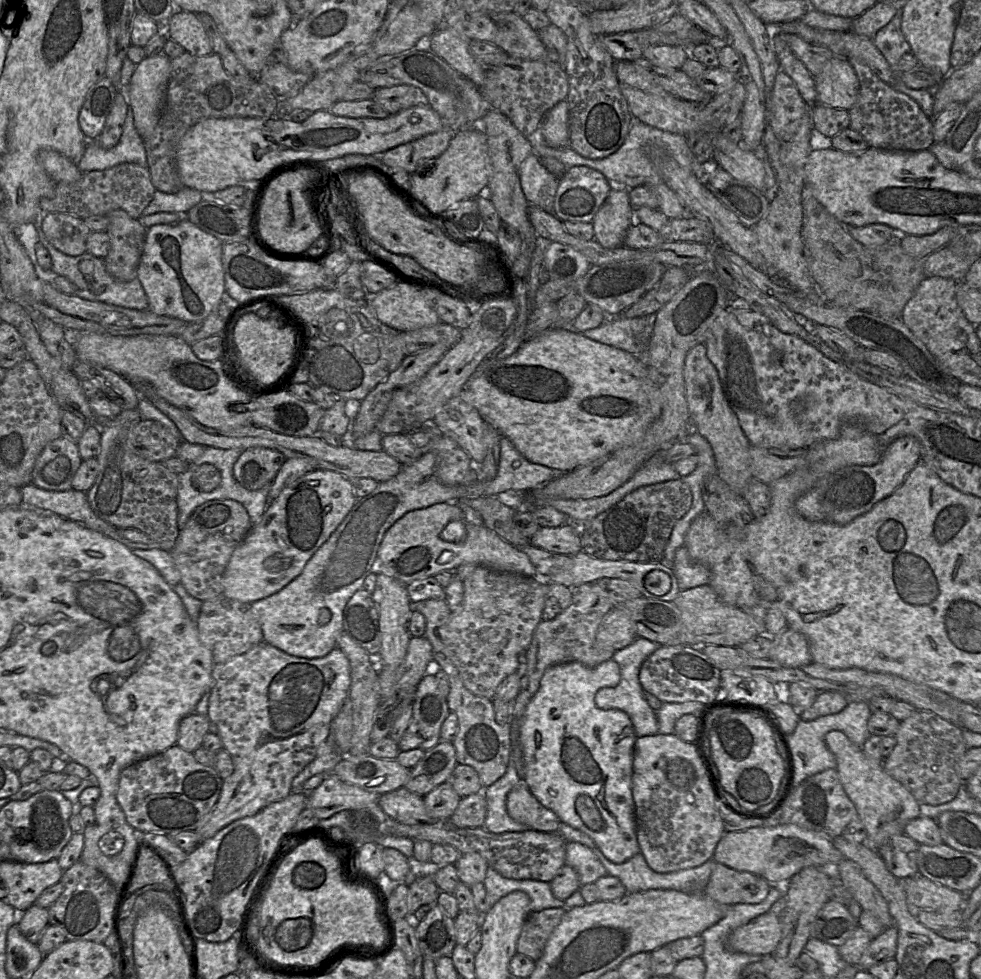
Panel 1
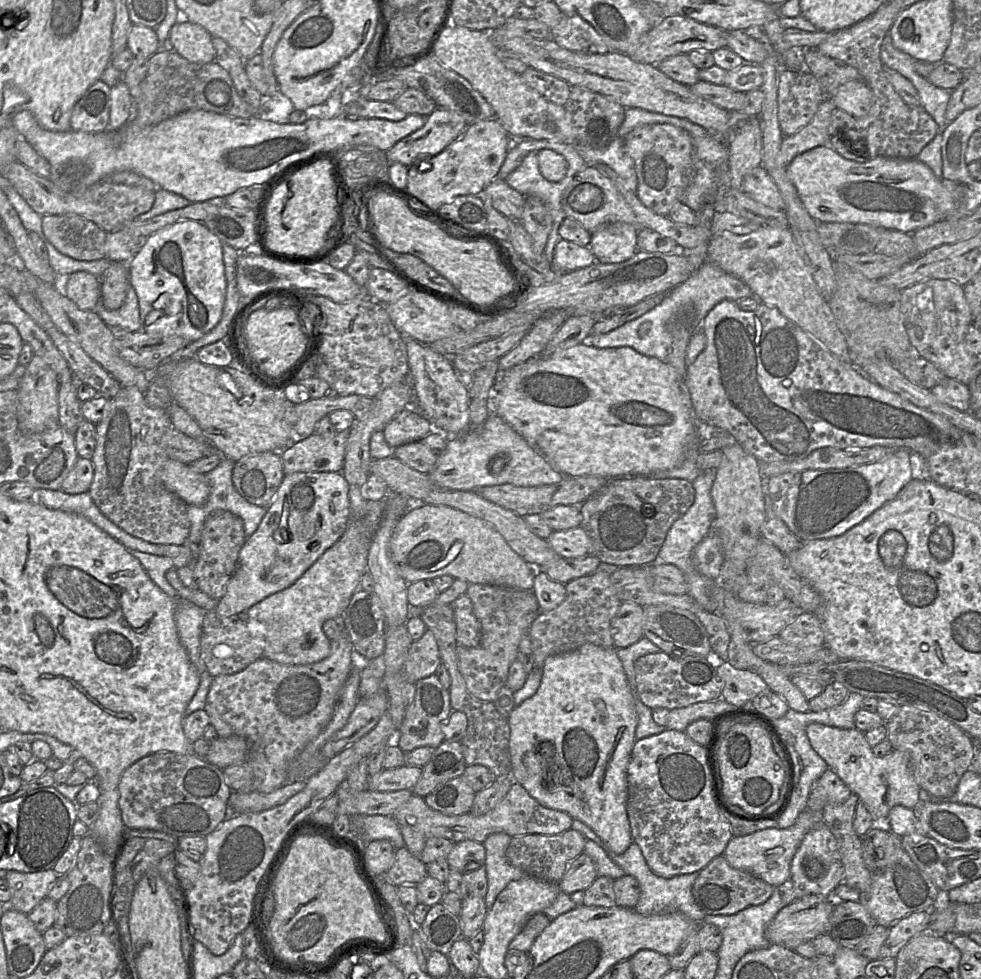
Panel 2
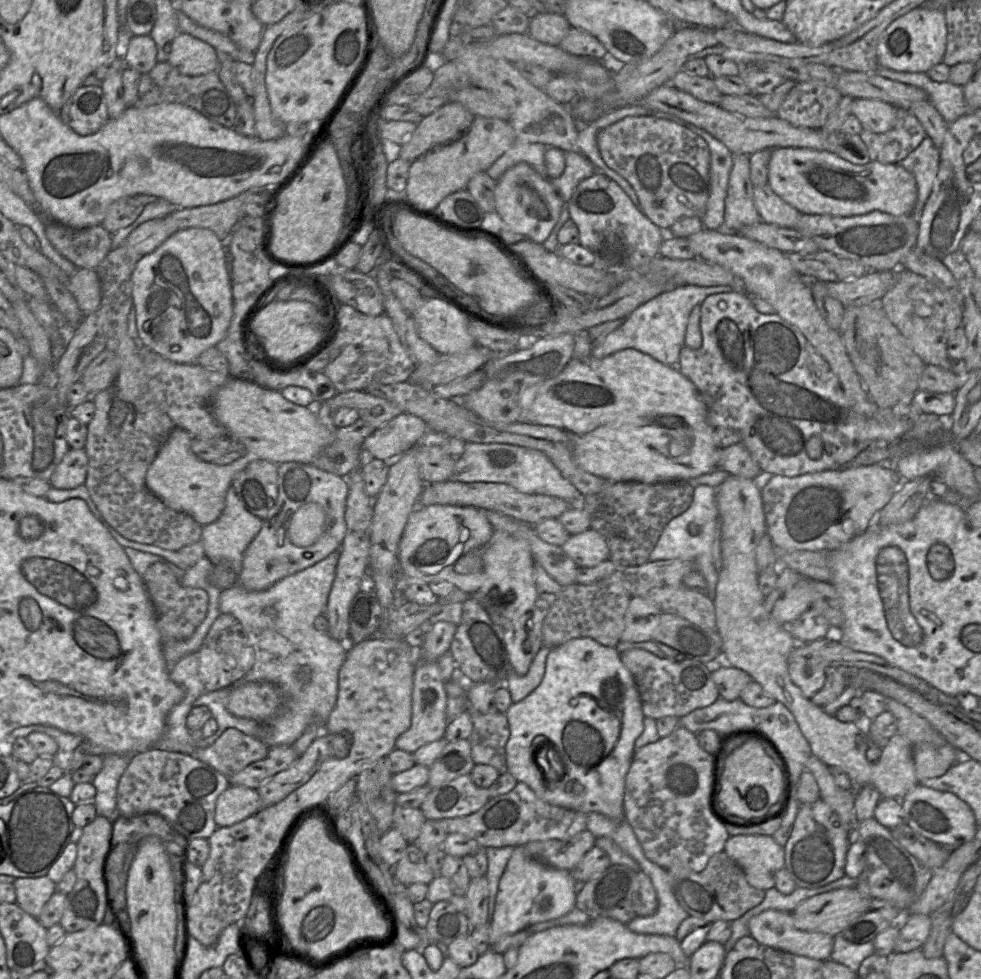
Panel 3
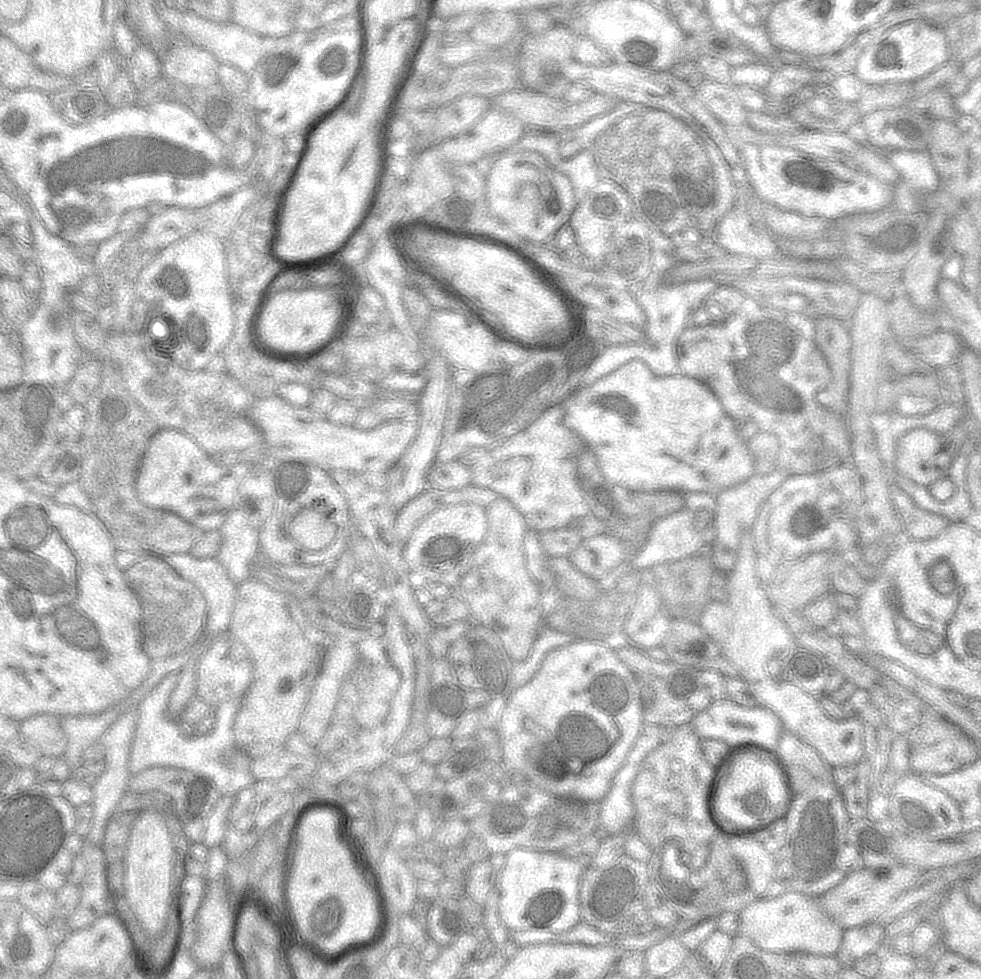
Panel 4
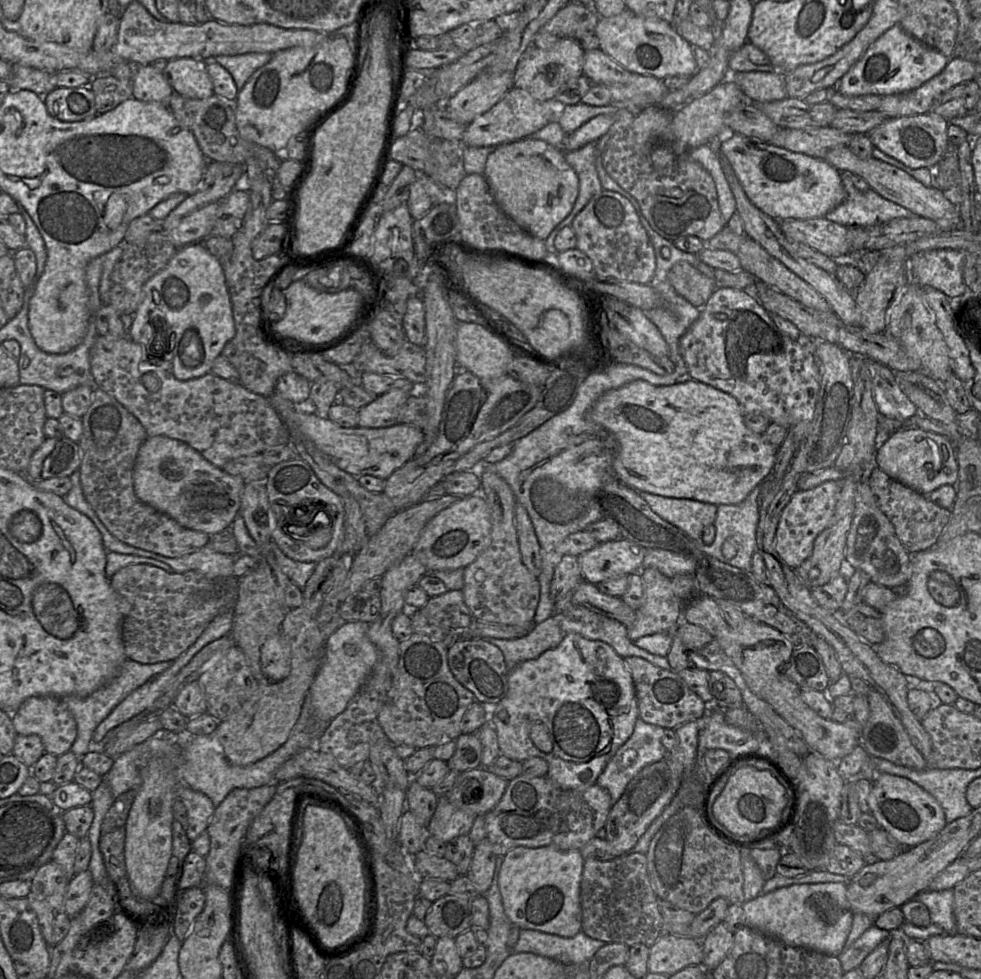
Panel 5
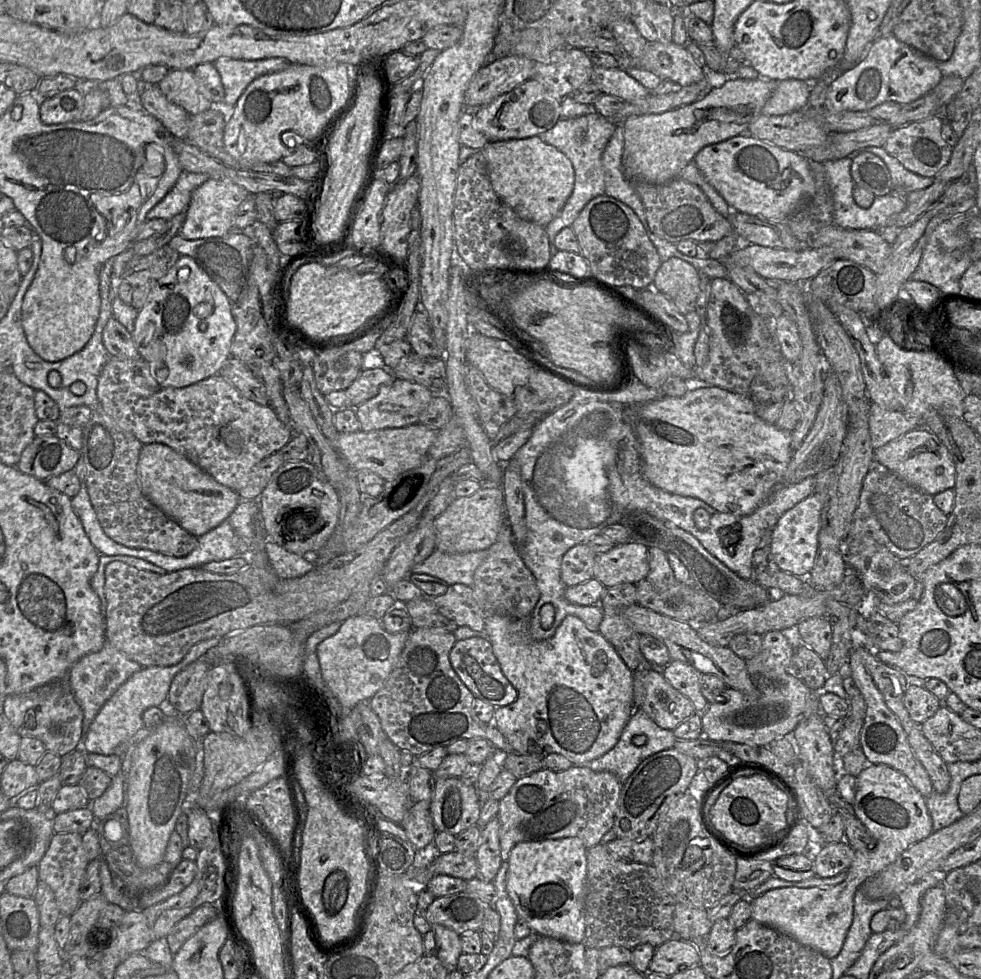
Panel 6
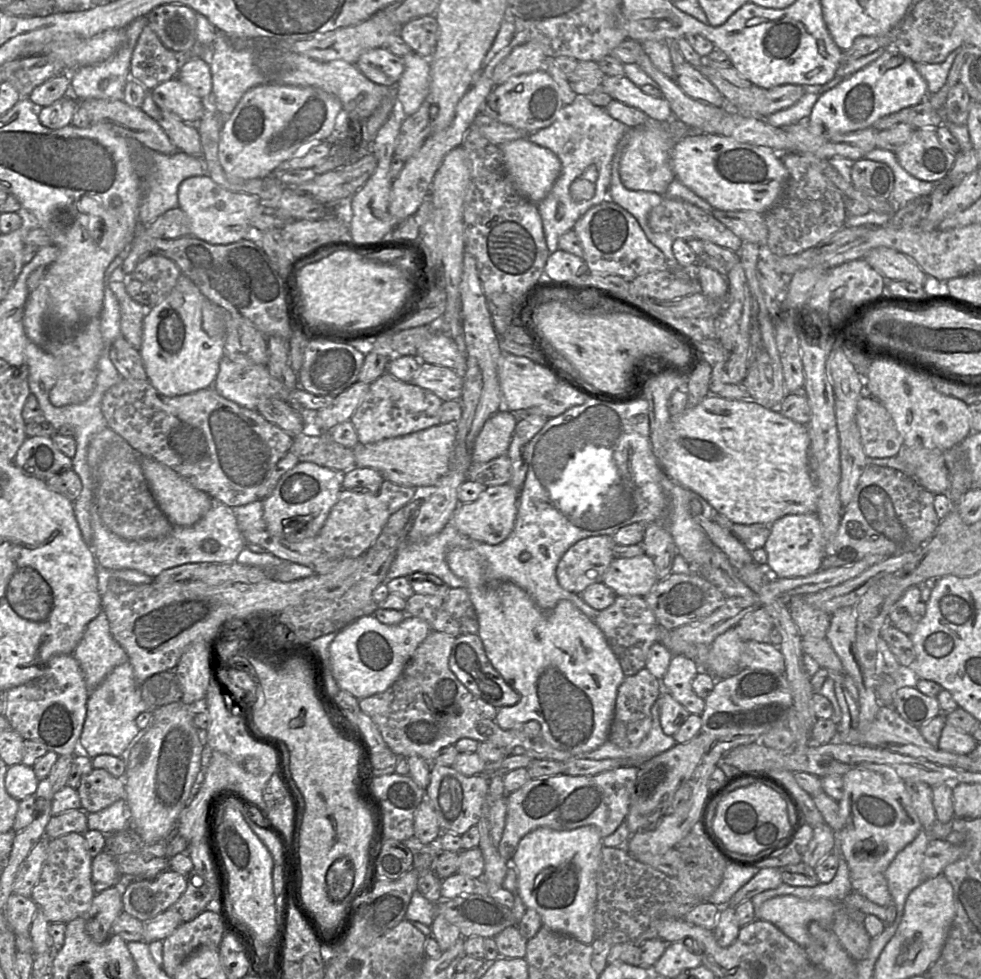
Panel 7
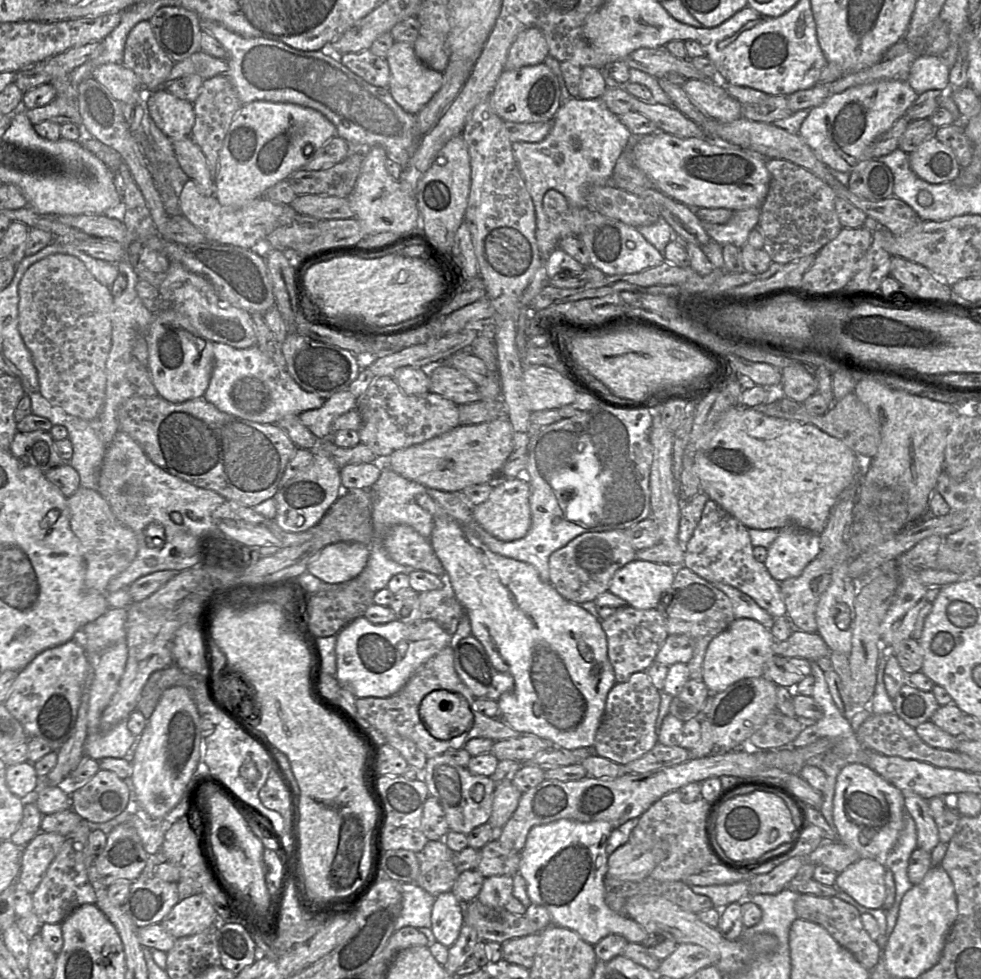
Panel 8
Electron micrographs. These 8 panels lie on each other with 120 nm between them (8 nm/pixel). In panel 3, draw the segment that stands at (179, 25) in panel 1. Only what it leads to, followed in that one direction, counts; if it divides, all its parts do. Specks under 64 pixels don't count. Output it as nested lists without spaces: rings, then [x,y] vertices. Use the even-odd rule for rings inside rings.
[[[180,32],[172,41],[172,49],[166,62],[183,75],[200,76],[217,71],[219,56],[210,44]]]

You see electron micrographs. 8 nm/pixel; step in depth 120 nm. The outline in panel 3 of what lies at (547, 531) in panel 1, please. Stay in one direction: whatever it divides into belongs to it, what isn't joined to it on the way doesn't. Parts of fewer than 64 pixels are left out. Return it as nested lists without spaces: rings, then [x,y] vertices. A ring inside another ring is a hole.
[[[592,529],[570,535],[561,548],[578,567],[594,567],[610,556],[605,538]]]

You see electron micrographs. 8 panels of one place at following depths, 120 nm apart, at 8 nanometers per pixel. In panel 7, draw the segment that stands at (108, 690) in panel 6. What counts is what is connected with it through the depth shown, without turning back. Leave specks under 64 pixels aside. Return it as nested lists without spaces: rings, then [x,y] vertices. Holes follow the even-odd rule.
[[[104,610],[89,622],[72,654],[83,672],[88,696],[116,666],[129,661],[125,650],[112,637]]]

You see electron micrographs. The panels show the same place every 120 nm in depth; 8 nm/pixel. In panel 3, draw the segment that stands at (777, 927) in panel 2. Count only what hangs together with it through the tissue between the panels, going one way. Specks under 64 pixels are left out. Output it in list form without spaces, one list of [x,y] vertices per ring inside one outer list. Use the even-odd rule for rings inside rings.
[[[856,887],[839,888],[817,894],[802,901],[792,911],[793,924],[802,931],[821,932],[835,937],[867,909],[871,900],[861,895]]]

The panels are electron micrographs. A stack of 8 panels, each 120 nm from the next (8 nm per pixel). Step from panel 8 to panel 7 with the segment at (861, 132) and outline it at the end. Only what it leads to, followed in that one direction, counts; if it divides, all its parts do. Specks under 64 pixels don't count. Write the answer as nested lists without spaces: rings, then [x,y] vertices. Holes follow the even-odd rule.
[[[894,45],[886,48],[878,59],[843,79],[832,89],[820,94],[809,116],[810,123],[821,125],[827,134],[849,133],[870,128],[884,116],[920,104],[928,95],[927,82],[916,70],[914,62],[900,54]]]

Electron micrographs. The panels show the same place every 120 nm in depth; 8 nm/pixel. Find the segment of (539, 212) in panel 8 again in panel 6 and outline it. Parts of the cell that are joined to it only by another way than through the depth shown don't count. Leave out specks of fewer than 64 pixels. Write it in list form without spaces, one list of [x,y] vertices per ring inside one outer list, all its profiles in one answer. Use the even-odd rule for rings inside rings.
[[[595,111],[576,118],[560,118],[552,128],[538,135],[542,141],[564,153],[575,172],[574,188],[569,199],[560,213],[545,227],[552,256],[558,251],[554,243],[557,233],[565,227],[570,227],[592,199],[605,194],[602,154],[617,126]]]

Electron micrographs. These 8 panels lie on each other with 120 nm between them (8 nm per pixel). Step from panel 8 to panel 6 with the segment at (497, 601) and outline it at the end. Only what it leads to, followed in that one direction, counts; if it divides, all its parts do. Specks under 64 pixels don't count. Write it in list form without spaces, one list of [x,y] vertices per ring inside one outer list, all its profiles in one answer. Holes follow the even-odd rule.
[[[499,614],[485,617],[484,632],[502,673],[517,691],[517,699],[507,706],[496,707],[493,716],[494,726],[515,753],[540,756],[561,754],[573,766],[586,767],[615,746],[634,712],[633,671],[600,632],[589,630],[580,618],[568,615],[552,637],[537,641],[528,634],[528,620]],[[538,719],[546,724],[544,733],[536,727]]]

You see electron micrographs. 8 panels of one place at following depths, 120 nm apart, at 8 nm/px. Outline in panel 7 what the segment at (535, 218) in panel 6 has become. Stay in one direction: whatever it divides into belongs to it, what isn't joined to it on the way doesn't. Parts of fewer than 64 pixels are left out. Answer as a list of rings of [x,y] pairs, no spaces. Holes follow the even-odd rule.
[[[521,138],[497,145],[501,148],[506,173],[514,189],[534,204],[546,198],[561,172],[561,162],[551,150],[538,146],[528,138]]]

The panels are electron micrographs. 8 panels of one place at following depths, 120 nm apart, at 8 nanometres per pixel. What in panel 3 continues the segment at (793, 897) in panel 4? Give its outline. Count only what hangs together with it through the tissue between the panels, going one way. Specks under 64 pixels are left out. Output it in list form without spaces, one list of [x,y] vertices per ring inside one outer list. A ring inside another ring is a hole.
[[[763,911],[749,920],[748,928],[758,943],[794,955],[825,961],[833,950],[834,937],[795,928],[790,912]]]

